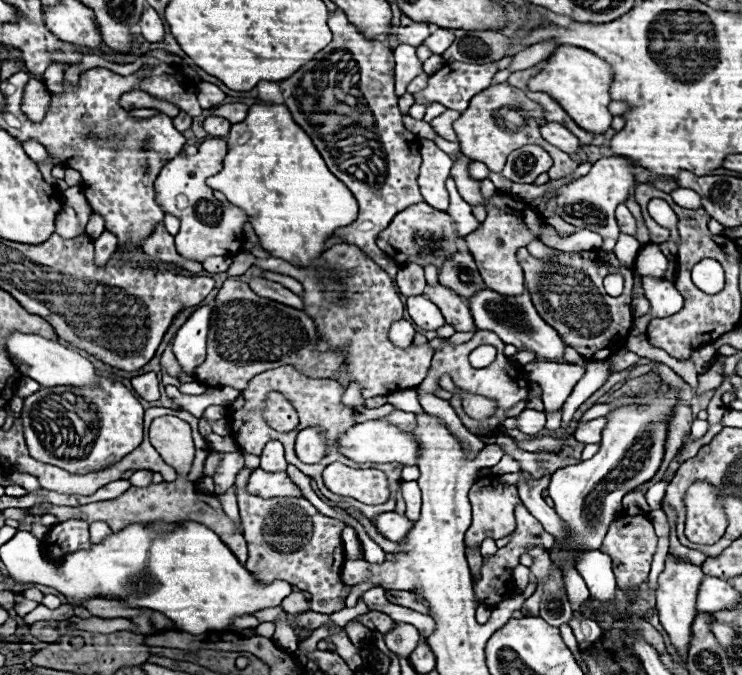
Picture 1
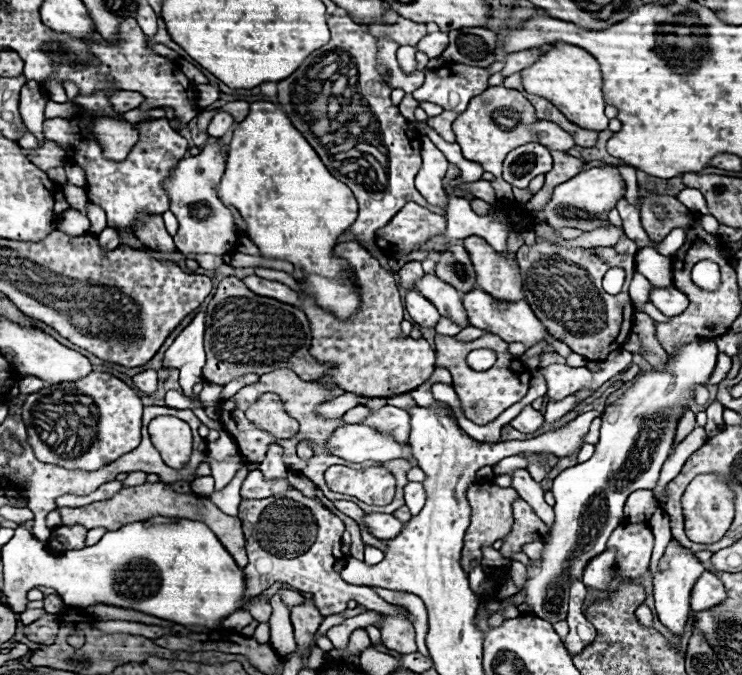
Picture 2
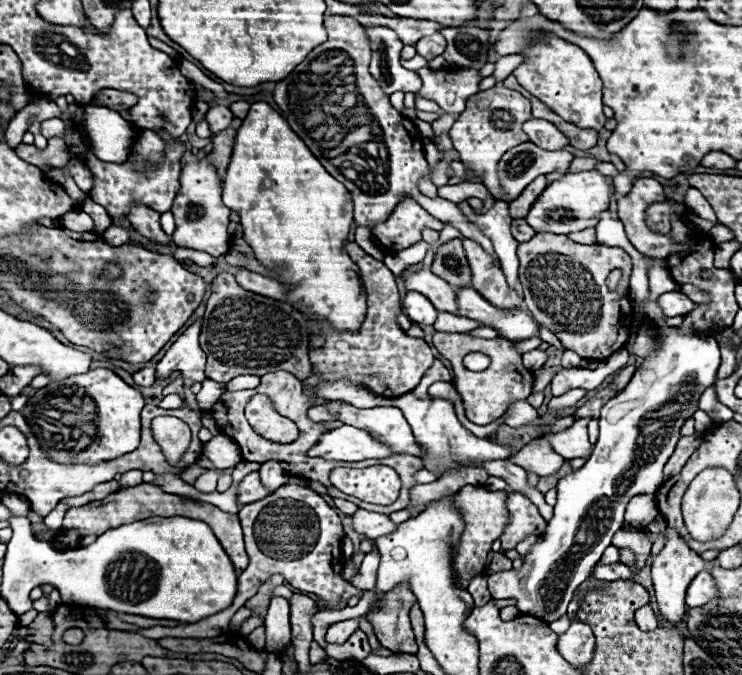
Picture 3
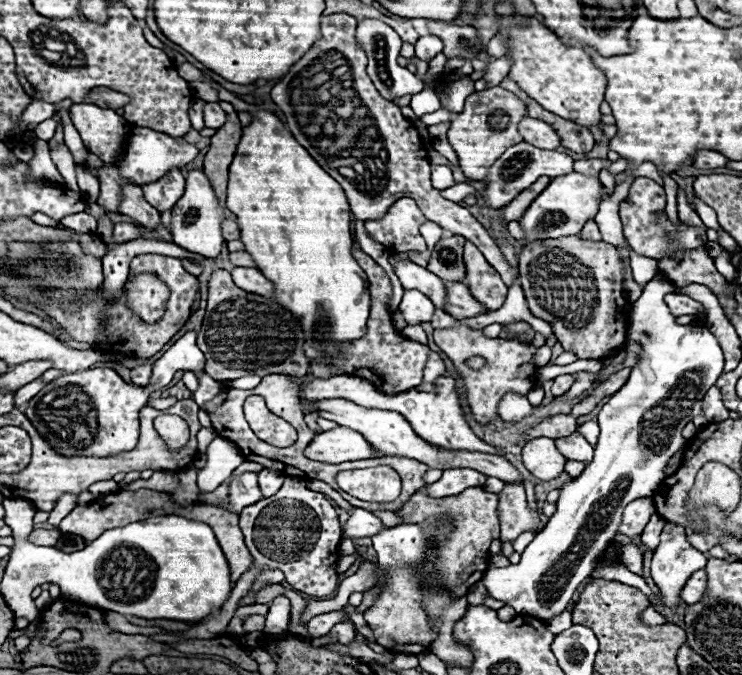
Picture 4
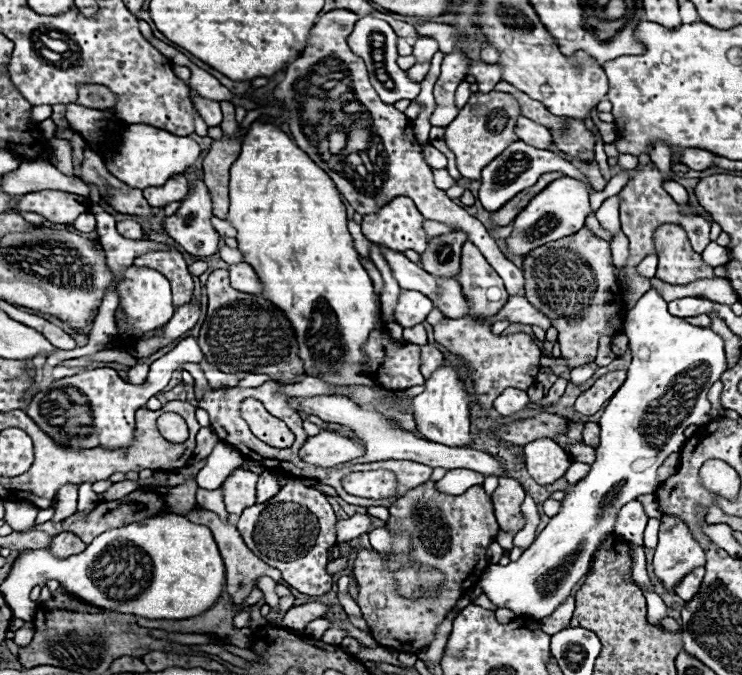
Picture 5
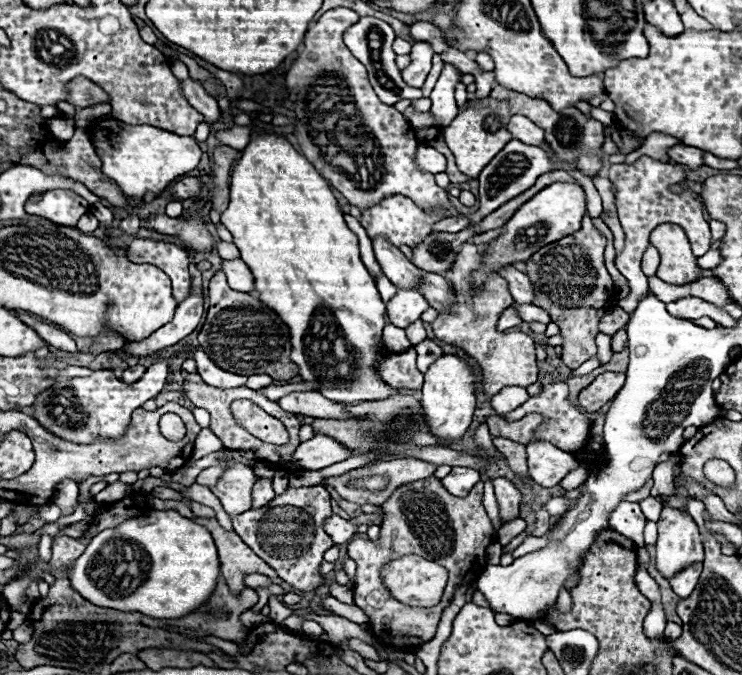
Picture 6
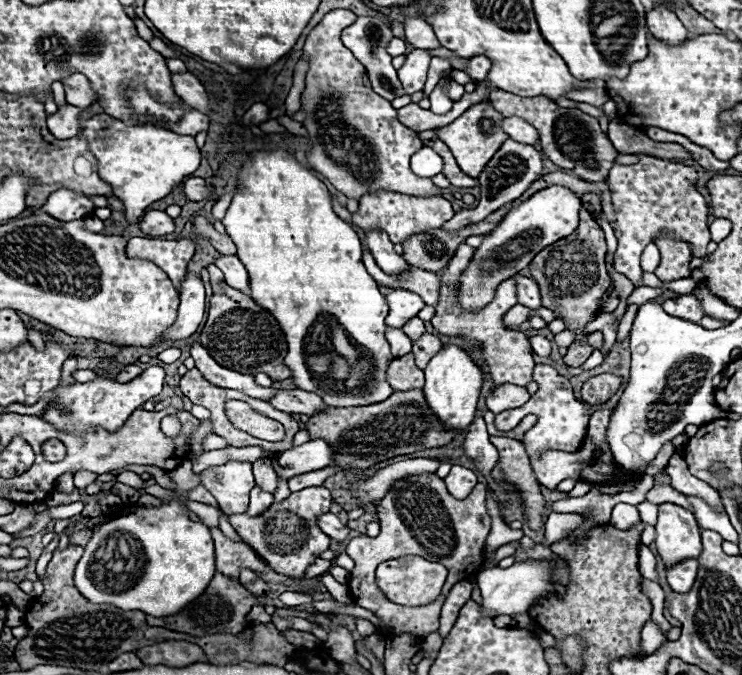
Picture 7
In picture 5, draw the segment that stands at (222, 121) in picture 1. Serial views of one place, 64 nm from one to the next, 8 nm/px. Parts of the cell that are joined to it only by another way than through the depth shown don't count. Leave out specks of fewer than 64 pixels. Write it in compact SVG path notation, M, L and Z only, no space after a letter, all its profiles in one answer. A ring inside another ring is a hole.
M192 90L192 94L190 94L190 98L192 98L194 106L198 108L200 116L204 118L204 122L206 122L208 126L220 126L220 122L222 122L222 110L220 110L220 104L218 104L218 102L200 98L194 90Z

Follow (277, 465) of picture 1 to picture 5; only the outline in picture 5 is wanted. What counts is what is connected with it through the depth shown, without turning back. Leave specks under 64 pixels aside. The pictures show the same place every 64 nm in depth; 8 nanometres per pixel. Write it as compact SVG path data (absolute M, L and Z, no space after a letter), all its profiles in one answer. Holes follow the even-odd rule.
M264 470L264 472L260 474L260 480L258 480L256 490L258 490L258 504L270 500L270 498L272 498L274 494L278 494L278 490L280 490L278 476L276 476L274 472L270 472L270 470Z

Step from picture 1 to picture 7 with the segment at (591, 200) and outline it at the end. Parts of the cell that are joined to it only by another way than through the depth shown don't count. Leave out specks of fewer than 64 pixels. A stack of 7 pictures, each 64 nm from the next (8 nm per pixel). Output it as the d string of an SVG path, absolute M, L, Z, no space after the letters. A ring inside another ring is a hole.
M558 184L540 190L520 206L514 206L496 228L496 234L490 232L482 246L476 248L470 266L460 276L460 304L466 310L480 310L486 306L494 298L494 290L502 280L520 272L520 268L526 268L542 248L570 236L578 228L580 208L580 196Z

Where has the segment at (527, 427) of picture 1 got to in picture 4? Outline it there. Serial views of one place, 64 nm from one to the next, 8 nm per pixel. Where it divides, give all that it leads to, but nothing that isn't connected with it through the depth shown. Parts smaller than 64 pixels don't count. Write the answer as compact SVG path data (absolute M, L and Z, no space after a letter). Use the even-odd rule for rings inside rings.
M506 394L502 400L500 400L500 418L504 422L520 422L522 418L530 416L532 414L532 406L530 402L526 400L526 396L518 396L518 394Z

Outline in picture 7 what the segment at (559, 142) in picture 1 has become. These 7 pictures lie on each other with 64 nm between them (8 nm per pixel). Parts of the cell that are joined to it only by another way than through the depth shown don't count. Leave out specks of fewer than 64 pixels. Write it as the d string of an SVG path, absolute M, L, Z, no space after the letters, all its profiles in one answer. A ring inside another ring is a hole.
M516 116L504 118L502 130L516 142L536 144L536 140L538 140L538 130L532 124L528 124L528 122L524 122L522 118L516 118Z

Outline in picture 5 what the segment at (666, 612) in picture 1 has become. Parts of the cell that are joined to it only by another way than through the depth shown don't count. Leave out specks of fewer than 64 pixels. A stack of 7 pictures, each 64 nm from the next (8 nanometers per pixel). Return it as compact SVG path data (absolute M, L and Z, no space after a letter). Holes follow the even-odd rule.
M664 514L652 562L654 574L664 584L664 588L674 592L676 582L680 582L680 578L684 578L684 574L692 572L694 568L704 566L704 562L704 550L692 538L688 526L682 520Z

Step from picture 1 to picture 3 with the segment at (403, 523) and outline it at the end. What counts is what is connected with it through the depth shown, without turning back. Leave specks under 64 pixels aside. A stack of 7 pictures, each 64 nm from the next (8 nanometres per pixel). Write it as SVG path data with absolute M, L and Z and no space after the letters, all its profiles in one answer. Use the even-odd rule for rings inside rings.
M358 510L352 518L356 532L368 538L380 538L380 534L392 534L392 530L396 530L396 524L386 514Z

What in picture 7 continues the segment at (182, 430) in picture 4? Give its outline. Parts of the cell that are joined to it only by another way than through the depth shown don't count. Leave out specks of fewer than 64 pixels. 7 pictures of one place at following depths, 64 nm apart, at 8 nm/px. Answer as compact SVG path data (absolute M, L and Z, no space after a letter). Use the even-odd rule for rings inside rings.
M166 416L166 418L162 420L162 430L164 430L164 434L168 434L170 438L176 436L176 434L180 434L180 430L182 430L180 420L178 420L176 416Z

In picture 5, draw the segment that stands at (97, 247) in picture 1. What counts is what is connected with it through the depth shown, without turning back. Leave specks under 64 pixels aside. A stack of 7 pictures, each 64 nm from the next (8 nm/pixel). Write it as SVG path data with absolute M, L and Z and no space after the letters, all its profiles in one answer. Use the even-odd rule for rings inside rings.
M124 220L124 222L118 222L118 234L120 236L124 236L124 238L130 238L130 240L140 240L142 236L144 236L144 232L142 232L142 228L140 228L140 224L138 222L134 222L134 220Z

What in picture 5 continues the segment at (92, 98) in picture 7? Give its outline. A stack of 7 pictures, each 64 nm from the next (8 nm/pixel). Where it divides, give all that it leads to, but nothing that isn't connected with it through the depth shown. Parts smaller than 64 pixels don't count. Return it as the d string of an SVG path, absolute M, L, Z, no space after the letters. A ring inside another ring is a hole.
M98 84L80 86L80 94L78 94L78 100L76 100L76 104L90 106L90 108L100 108L100 110L114 108L116 102L118 102L116 94L112 94L106 86L98 86Z

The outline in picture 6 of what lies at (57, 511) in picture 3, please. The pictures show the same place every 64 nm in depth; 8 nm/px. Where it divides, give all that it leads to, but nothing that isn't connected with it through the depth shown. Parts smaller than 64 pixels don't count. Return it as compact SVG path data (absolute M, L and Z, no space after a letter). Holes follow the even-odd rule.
M72 480L60 482L60 486L56 486L56 494L52 502L62 510L62 516L70 516L78 502L78 484Z

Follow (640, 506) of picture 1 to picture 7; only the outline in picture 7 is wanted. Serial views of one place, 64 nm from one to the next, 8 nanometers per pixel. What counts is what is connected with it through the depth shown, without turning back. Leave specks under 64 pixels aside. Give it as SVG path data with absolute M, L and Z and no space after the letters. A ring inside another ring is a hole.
M616 504L612 508L612 518L610 518L610 524L616 526L616 528L630 528L634 526L636 522L640 522L640 514L638 514L638 508L636 506L630 506L630 504Z

